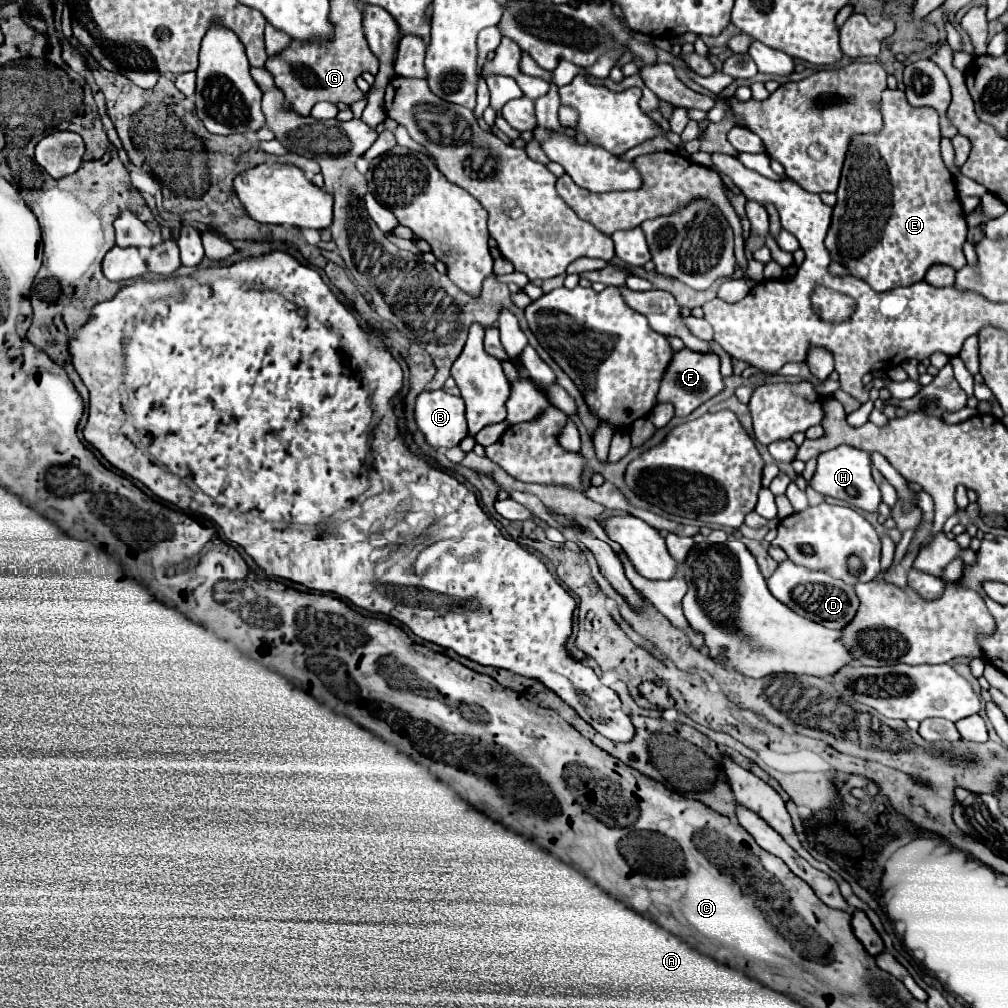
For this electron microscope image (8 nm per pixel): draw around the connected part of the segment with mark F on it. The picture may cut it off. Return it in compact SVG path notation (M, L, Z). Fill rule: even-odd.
M684 348L682 352L674 354L674 360L670 362L664 374L658 400L670 402L676 408L676 416L688 416L690 412L694 412L694 408L698 408L700 404L722 392L722 388L724 388L724 380L720 374L720 358L716 354L696 354Z

